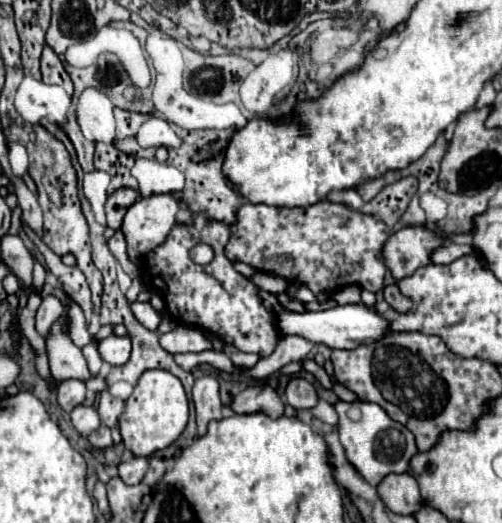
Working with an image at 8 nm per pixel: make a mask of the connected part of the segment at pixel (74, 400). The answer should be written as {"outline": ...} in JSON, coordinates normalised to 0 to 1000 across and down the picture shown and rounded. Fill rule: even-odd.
{"outline":[[[153,725],[125,728],[114,740],[114,767],[129,790],[141,790],[153,774],[161,774],[169,767],[169,732],[153,728]]]}

